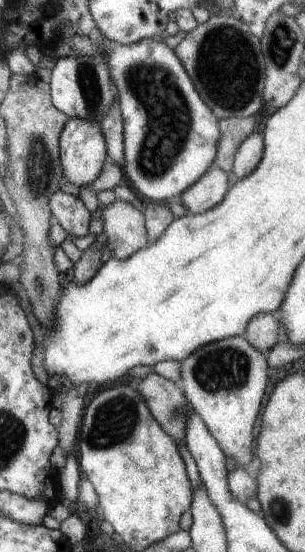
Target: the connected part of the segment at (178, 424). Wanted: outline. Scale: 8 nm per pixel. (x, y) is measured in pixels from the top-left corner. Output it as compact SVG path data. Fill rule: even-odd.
M156 373L148 374L143 380L135 381L135 384L160 426L176 443L184 442L189 403L181 387Z

